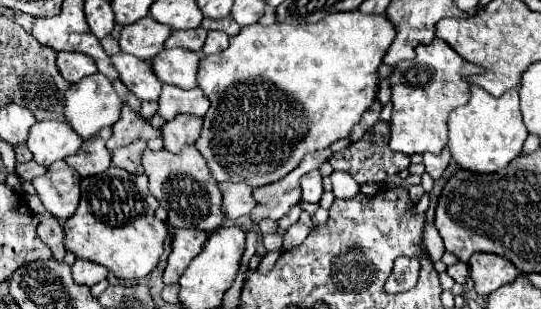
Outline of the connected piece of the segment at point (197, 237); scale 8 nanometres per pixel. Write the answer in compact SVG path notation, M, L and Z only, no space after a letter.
M171 227L173 231L173 251L167 259L167 267L163 273L163 283L165 285L173 285L179 281L179 277L183 275L183 271L187 269L187 265L191 263L191 259L201 253L205 241L207 241L207 233L199 231L199 229L189 229L189 231L177 231L175 227Z

